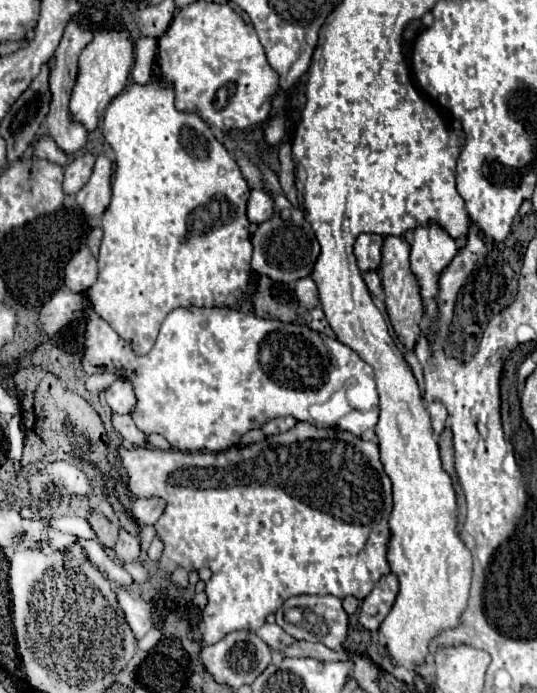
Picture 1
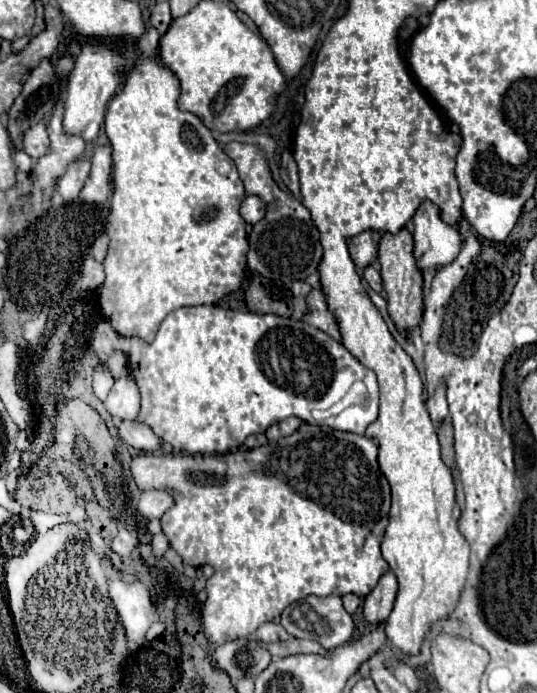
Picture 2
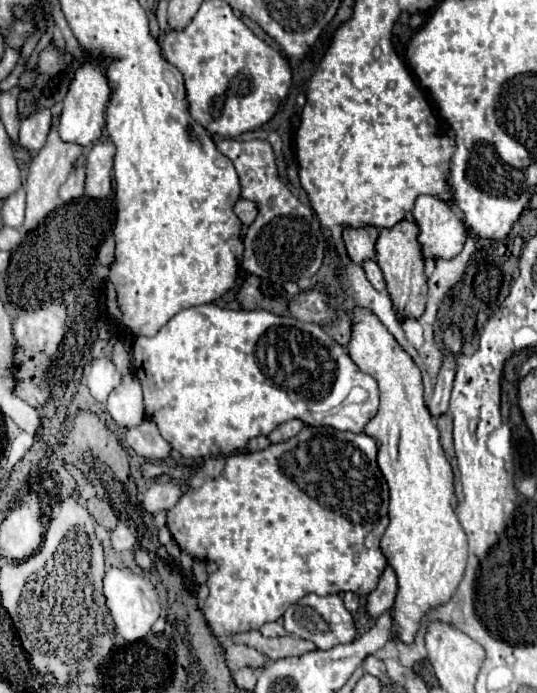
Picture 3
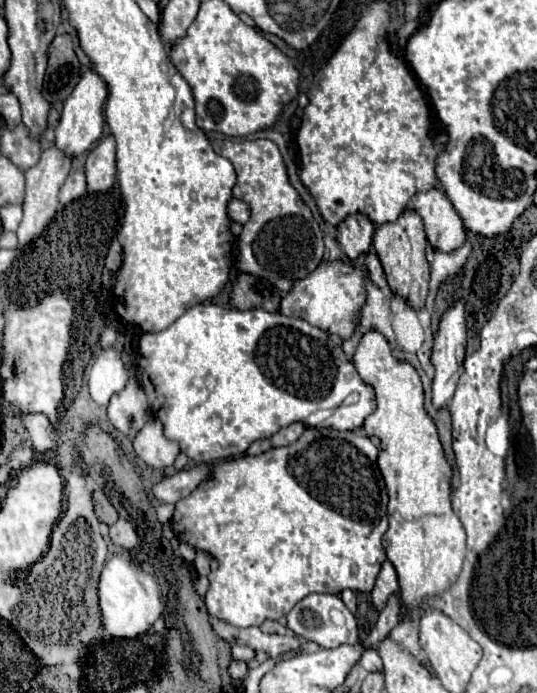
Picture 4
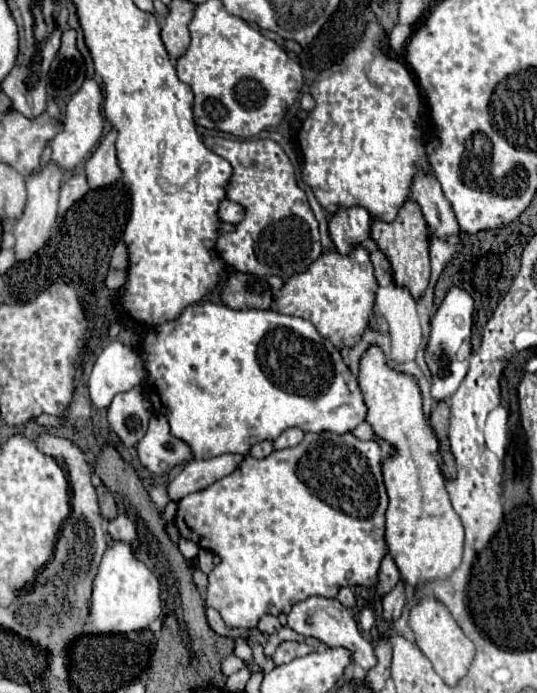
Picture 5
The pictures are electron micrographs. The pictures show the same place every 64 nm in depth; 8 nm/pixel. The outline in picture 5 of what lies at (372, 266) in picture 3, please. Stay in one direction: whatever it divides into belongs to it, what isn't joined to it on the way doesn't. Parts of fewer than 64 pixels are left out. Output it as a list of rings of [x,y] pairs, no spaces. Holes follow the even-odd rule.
[[[374,250],[370,254],[372,258],[372,264],[374,264],[374,270],[376,270],[376,280],[380,286],[388,286],[392,284],[392,268],[390,268],[390,262],[388,258],[384,256],[382,250]]]

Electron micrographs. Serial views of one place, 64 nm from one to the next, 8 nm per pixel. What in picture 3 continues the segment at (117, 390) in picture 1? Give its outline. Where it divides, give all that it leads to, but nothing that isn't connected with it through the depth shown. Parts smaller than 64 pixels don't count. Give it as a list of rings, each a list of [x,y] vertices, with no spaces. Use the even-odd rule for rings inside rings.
[[[128,374],[122,378],[122,384],[110,394],[106,402],[108,414],[122,428],[134,428],[144,420],[144,402],[142,388],[136,376]]]

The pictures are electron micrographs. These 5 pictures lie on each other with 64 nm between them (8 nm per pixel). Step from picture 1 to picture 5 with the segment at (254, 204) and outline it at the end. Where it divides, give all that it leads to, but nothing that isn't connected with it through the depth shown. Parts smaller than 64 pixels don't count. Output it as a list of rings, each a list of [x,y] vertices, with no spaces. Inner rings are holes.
[[[222,200],[218,206],[218,220],[220,222],[228,222],[228,224],[238,224],[244,218],[242,208],[236,202],[230,200]]]

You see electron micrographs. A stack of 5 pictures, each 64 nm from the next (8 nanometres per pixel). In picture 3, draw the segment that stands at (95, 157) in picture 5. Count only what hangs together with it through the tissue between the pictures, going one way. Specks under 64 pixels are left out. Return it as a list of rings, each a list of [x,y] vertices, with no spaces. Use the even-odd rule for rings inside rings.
[[[106,140],[98,142],[86,158],[86,194],[92,198],[106,198],[112,192],[112,166],[116,146]]]

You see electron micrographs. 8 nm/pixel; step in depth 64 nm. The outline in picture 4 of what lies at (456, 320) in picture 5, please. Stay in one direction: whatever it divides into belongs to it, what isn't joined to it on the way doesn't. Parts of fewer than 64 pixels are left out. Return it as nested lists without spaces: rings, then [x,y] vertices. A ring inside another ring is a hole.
[[[454,300],[452,306],[442,314],[438,322],[438,330],[434,336],[434,348],[430,354],[432,366],[434,366],[434,384],[432,384],[432,404],[434,408],[444,408],[456,390],[458,378],[464,372],[464,356],[466,356],[466,340],[468,340],[468,328],[466,328],[466,302]]]

